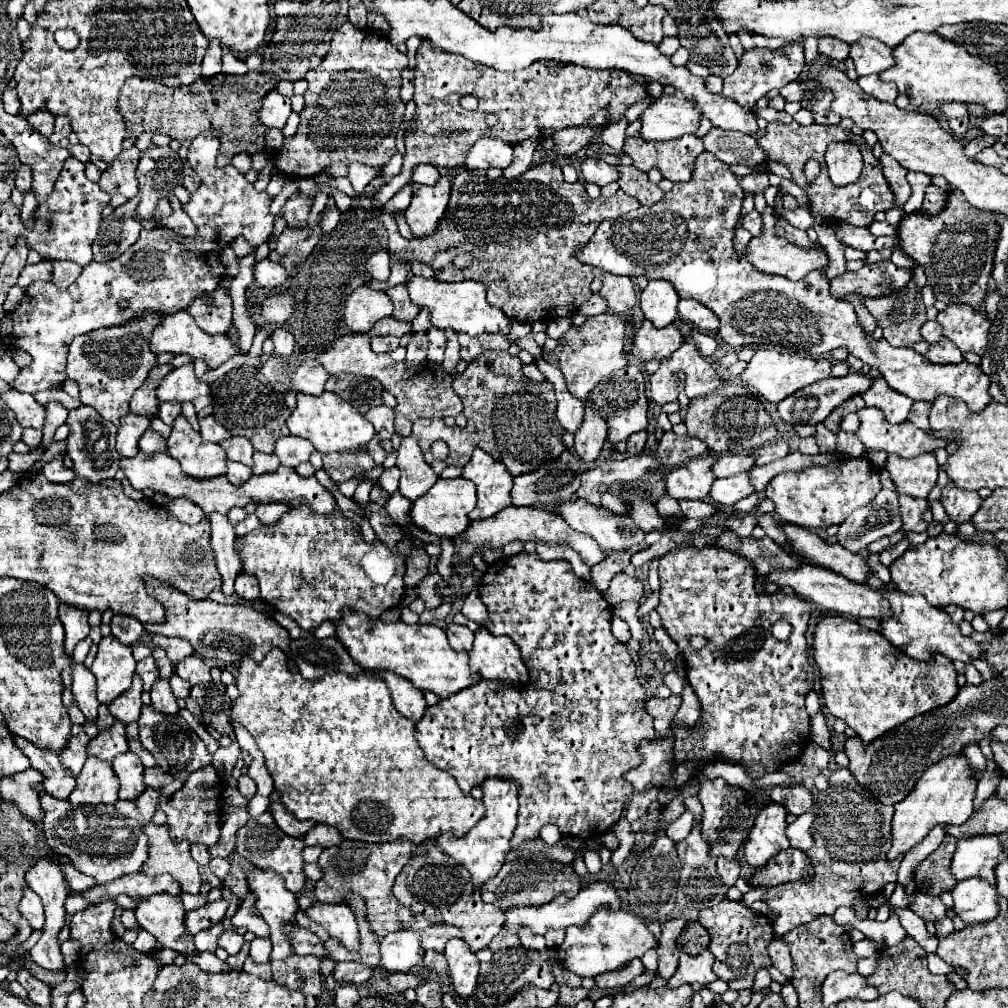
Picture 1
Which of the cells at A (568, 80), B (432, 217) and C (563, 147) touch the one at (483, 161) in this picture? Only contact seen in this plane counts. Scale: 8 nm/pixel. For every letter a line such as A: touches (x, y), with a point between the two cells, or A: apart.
A: touches (480, 137)
B: apart
C: apart

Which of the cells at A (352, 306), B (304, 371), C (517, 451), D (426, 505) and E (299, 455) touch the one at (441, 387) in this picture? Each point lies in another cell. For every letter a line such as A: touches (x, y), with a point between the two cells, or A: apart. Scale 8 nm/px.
A: touches (357, 332)
B: touches (322, 366)
C: touches (456, 393)
D: apart
E: apart

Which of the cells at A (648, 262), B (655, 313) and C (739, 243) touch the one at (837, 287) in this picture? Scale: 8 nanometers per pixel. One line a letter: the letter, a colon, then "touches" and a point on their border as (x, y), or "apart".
A: touches (831, 293)
B: apart
C: apart

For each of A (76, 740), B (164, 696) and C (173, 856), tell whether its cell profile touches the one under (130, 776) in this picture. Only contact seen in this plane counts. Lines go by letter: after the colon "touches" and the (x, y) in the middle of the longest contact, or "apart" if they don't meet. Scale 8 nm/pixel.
A: apart
B: apart
C: apart

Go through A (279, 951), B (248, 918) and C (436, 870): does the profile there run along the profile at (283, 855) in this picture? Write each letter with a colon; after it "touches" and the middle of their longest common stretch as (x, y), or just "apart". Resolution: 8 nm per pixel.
A: touches (267, 868)
B: apart
C: apart

